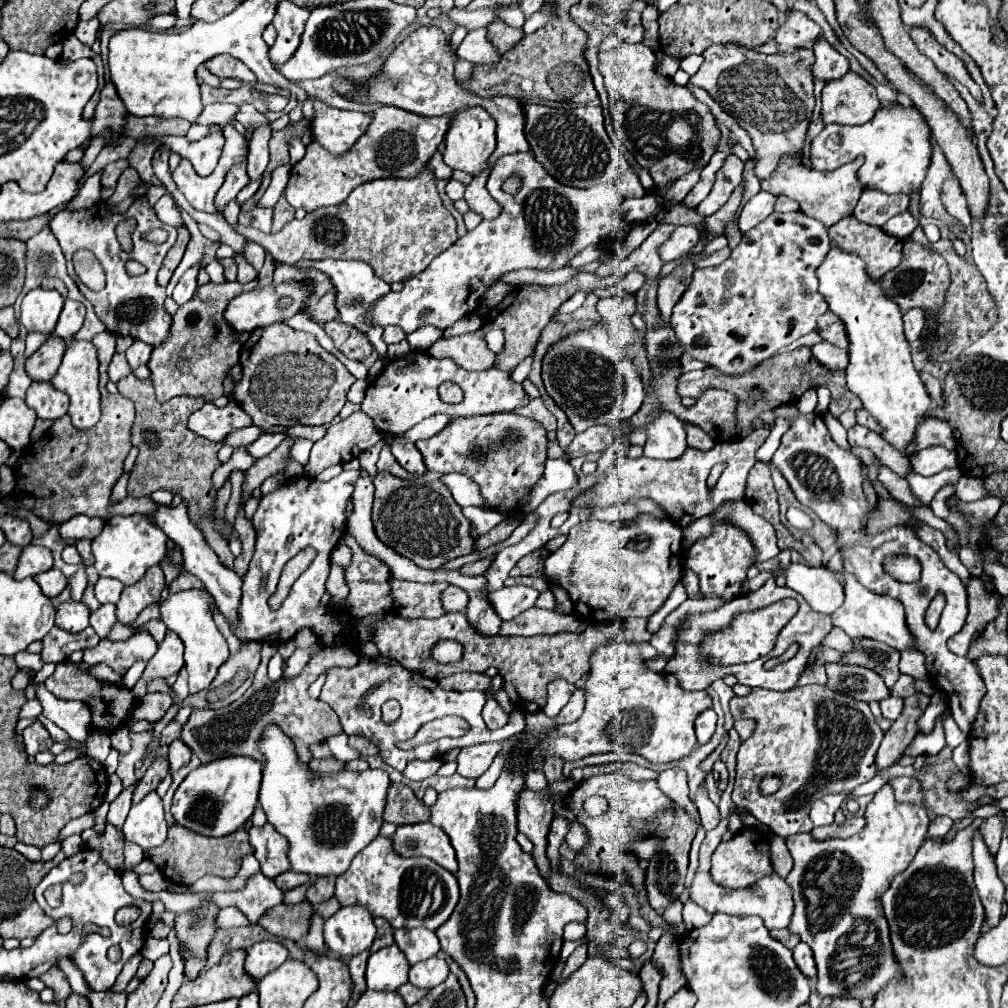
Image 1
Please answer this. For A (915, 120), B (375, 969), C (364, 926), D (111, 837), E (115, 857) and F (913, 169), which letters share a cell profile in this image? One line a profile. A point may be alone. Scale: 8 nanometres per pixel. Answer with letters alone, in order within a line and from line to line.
A F
B
C
D E

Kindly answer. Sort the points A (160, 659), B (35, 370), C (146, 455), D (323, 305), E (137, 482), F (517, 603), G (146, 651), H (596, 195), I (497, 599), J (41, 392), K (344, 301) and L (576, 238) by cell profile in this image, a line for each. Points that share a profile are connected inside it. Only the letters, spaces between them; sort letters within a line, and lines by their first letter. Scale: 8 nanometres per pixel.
A
B
C E
D
F I
G
H L
J
K

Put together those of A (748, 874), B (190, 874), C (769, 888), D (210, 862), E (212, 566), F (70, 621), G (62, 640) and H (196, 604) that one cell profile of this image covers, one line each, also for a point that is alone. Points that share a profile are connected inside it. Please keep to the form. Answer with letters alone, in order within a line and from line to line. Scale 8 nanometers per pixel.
A
B D
C
E
F
G
H

